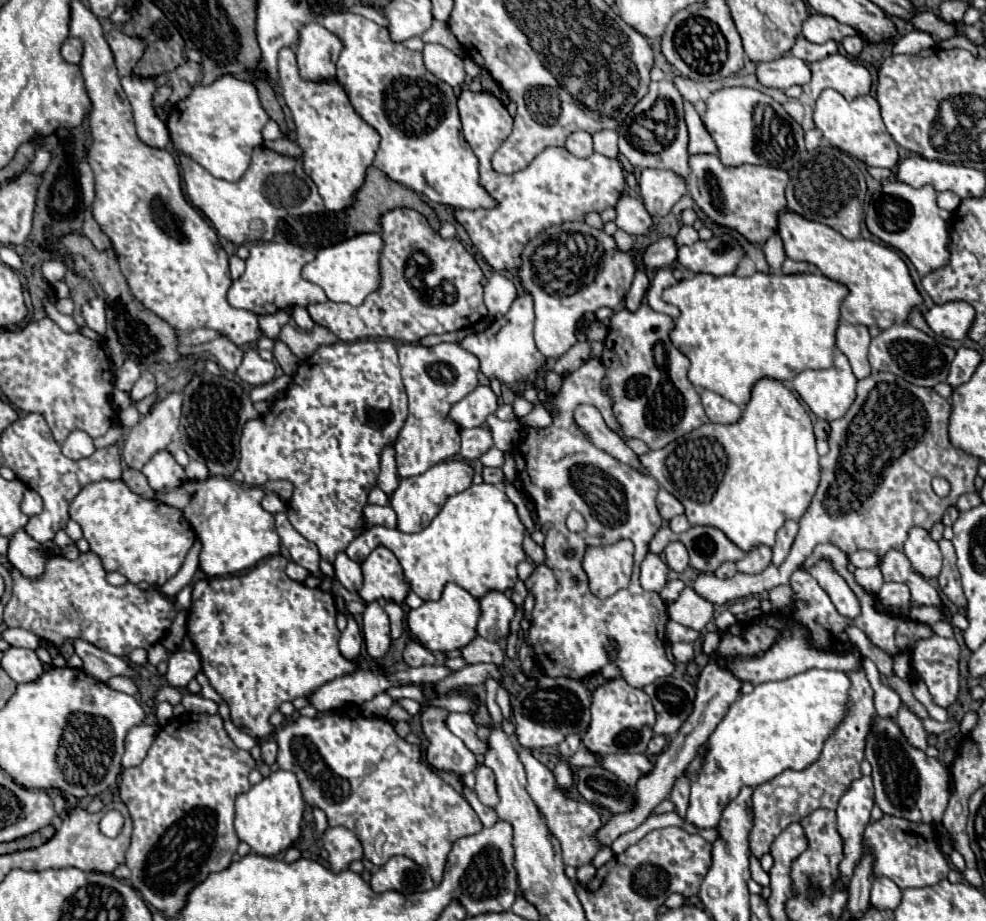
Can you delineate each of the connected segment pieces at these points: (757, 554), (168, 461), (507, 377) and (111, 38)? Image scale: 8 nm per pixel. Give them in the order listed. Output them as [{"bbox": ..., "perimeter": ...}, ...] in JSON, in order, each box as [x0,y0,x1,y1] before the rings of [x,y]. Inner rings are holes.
[{"bbox":[737,546,771,574],"perimeter":[[[759,546],[745,554],[743,560],[737,562],[737,570],[743,574],[759,574],[771,564],[771,550],[767,546]]]},{"bbox":[141,450,187,494],"perimeter":[[[167,450],[153,456],[153,460],[149,460],[149,464],[145,464],[141,472],[146,476],[149,486],[155,492],[163,492],[163,494],[187,482],[183,466],[179,466]]]},{"bbox":[459,294,547,386],"perimeter":[[[531,294],[517,296],[511,304],[509,312],[495,320],[489,328],[479,334],[471,334],[459,342],[467,352],[479,358],[479,370],[489,378],[497,378],[501,384],[521,382],[525,386],[533,386],[539,378],[539,372],[547,366],[547,358],[537,350],[533,340],[533,298]]]},{"bbox":[105,28,145,76],"perimeter":[[[113,28],[105,38],[107,38],[107,42],[109,42],[111,50],[113,50],[115,66],[119,70],[119,76],[131,74],[133,66],[143,56],[143,50],[145,50],[143,40],[141,38],[131,38],[131,36],[123,34],[117,28]]]}]

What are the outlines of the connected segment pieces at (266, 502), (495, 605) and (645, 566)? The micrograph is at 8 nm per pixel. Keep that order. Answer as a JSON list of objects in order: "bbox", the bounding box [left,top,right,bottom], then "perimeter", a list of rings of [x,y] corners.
[{"bbox":[261,492,285,515],"perimeter":[[[267,492],[267,494],[263,496],[261,506],[273,515],[277,512],[283,512],[283,510],[285,510],[285,504],[283,504],[283,502],[281,502],[281,498],[279,498],[277,494],[273,494],[273,492]]]},{"bbox":[477,592,515,642],"perimeter":[[[489,592],[481,600],[481,618],[477,634],[489,642],[501,642],[509,636],[509,624],[515,616],[515,604],[503,592]]]},{"bbox":[639,552,669,592],"perimeter":[[[649,552],[649,556],[641,564],[641,576],[639,576],[643,590],[661,592],[661,588],[667,584],[667,572],[669,568],[663,562],[663,558]]]}]

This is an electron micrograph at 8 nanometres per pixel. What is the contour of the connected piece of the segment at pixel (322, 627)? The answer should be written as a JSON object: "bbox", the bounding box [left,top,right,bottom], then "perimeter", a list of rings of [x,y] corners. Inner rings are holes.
{"bbox":[187,554,355,740],"perimeter":[[[277,554],[233,578],[205,578],[195,582],[187,618],[187,634],[201,656],[203,672],[219,696],[229,704],[231,722],[241,732],[259,740],[275,732],[269,716],[283,702],[311,696],[323,684],[355,670],[355,662],[345,660],[337,648],[341,632],[335,624],[337,608],[333,594],[289,580],[285,566],[287,560]]]}

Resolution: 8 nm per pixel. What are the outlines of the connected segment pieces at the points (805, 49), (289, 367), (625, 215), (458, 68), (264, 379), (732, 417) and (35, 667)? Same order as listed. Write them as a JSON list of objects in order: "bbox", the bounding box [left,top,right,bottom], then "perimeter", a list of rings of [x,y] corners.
[{"bbox":[791,36,839,62],"perimeter":[[[803,36],[797,38],[797,44],[791,50],[791,54],[797,56],[797,58],[801,58],[803,62],[823,60],[823,58],[827,58],[831,54],[837,54],[837,52],[839,52],[839,46],[833,40],[829,40],[825,44],[809,44],[809,40],[805,40]]]},{"bbox":[273,340,299,376],"perimeter":[[[277,340],[277,346],[273,348],[273,356],[275,356],[275,360],[279,362],[281,370],[283,370],[287,376],[293,376],[293,372],[295,372],[297,366],[299,366],[299,358],[289,350],[289,346]]]},{"bbox":[615,194,653,236],"perimeter":[[[623,194],[619,198],[615,210],[617,210],[617,218],[615,218],[617,228],[621,228],[623,232],[627,232],[631,236],[647,234],[653,226],[653,218],[645,210],[643,202],[637,200],[637,198],[631,198],[631,196]]]},{"bbox":[423,44,465,88],"perimeter":[[[425,44],[423,60],[425,60],[425,68],[443,82],[447,82],[449,86],[457,88],[465,82],[463,60],[457,54],[443,48],[441,44]]]},{"bbox":[235,348,275,386],"perimeter":[[[247,348],[243,352],[243,360],[235,372],[243,382],[251,384],[251,386],[261,386],[261,384],[269,384],[275,378],[275,364],[263,360],[257,354],[257,348]]]},{"bbox":[701,390,743,424],"perimeter":[[[709,390],[701,392],[701,402],[703,402],[703,408],[705,408],[709,420],[715,424],[735,424],[743,412],[737,404],[733,404]]]},{"bbox":[1,648,45,682],"perimeter":[[[9,648],[3,654],[1,660],[1,668],[17,682],[33,682],[41,676],[41,672],[45,670],[45,666],[41,664],[41,660],[37,658],[37,654],[33,650],[25,650],[25,648]]]}]

